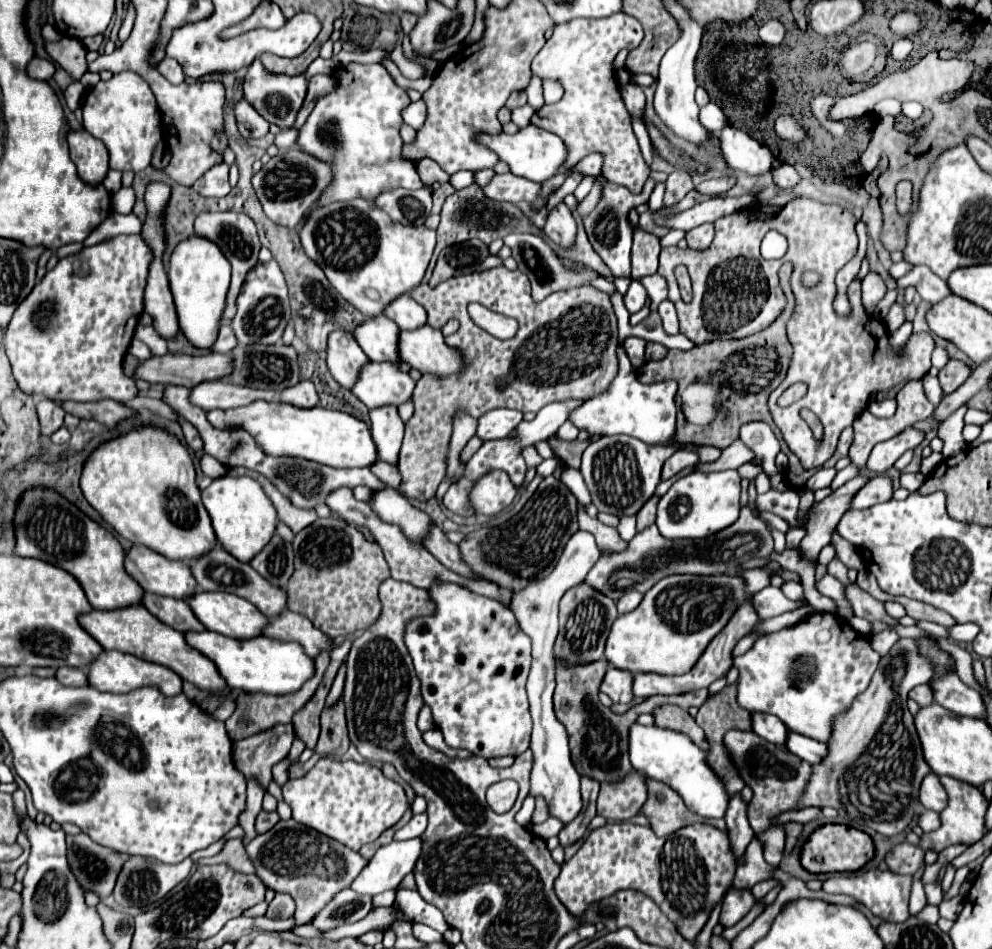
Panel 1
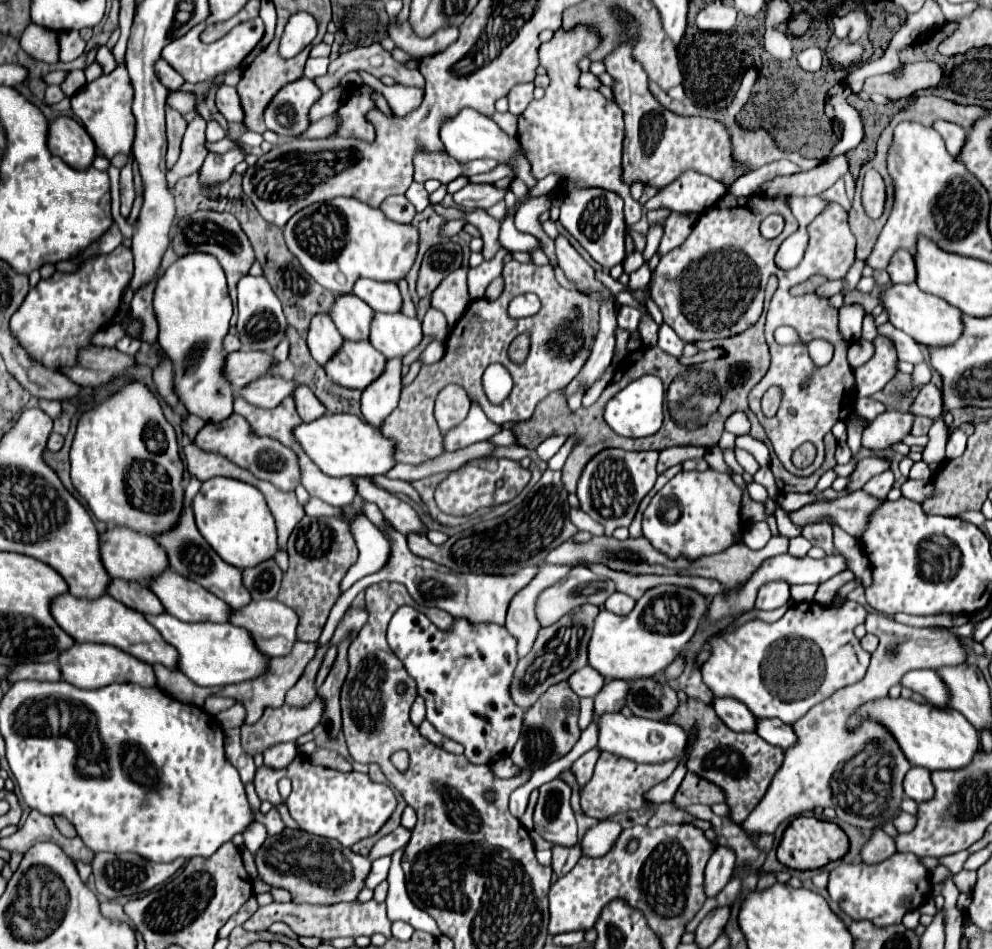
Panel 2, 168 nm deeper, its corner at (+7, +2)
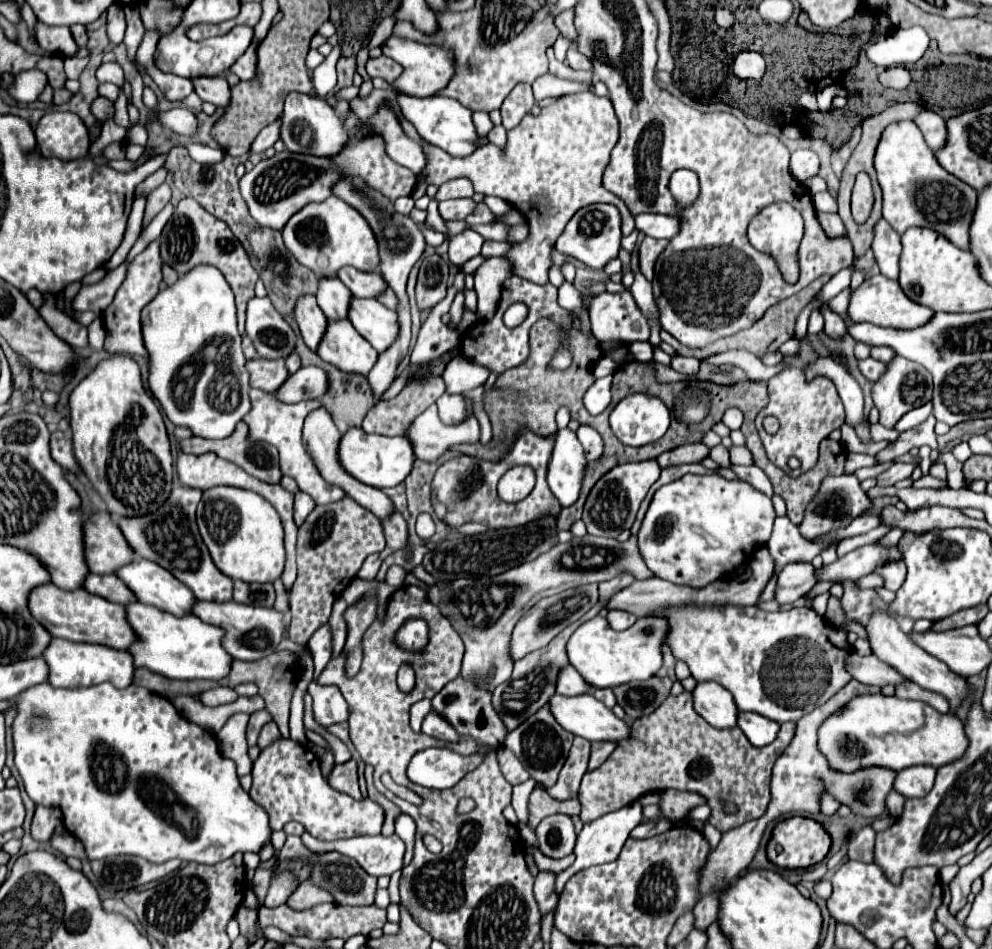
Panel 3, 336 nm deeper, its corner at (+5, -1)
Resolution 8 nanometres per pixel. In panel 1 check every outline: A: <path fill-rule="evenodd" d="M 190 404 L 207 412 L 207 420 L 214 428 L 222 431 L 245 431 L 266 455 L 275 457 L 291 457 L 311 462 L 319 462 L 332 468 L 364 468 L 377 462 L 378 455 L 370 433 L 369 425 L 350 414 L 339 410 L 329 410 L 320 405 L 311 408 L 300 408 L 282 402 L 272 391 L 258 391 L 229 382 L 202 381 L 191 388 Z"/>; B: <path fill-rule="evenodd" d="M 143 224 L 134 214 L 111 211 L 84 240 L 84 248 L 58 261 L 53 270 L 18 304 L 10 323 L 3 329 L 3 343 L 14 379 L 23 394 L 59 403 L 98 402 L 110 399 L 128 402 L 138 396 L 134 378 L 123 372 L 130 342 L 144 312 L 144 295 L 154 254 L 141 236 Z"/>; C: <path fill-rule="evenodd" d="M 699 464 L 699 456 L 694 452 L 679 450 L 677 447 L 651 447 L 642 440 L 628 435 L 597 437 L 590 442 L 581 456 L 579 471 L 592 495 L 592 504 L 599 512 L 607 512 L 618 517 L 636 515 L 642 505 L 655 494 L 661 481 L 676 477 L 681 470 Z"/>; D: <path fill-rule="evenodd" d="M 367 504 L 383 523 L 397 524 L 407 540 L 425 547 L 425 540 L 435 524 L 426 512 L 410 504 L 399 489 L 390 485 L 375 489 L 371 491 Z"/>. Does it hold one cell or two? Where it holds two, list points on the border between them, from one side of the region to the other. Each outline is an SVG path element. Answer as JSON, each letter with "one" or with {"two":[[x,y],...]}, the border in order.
{"A":{"two":[[277,397],[272,400],[258,398],[235,407],[214,408],[207,413]]},"B":{"two":[[140,233],[120,233],[85,247]]},"C":{"two":[[677,449],[664,461],[660,470],[661,480]]},"D":"one"}

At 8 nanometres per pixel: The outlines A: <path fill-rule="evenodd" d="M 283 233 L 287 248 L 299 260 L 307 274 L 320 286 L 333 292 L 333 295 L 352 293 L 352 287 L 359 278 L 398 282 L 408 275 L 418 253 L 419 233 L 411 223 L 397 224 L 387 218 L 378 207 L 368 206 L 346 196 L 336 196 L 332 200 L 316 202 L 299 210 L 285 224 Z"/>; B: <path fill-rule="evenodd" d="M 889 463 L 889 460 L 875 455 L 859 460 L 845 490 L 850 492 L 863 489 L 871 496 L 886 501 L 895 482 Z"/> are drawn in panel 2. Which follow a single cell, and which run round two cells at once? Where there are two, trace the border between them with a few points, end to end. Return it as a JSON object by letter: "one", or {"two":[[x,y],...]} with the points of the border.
{"A":"one","B":{"two":[[888,469],[874,475],[863,488]]}}

